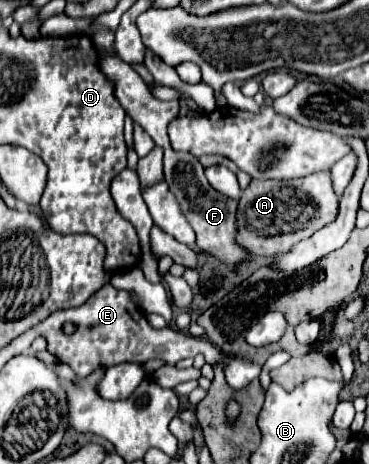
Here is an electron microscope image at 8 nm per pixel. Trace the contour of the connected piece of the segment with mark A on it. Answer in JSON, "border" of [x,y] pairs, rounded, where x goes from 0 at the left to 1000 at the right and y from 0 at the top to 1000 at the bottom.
{"border":[[[870,369],[816,386],[789,390],[707,390],[686,386],[669,407],[659,407],[642,489],[648,524],[696,550],[751,550],[783,541],[816,515],[843,511],[859,494],[908,476],[919,459],[919,425],[897,399],[897,373]]]}

